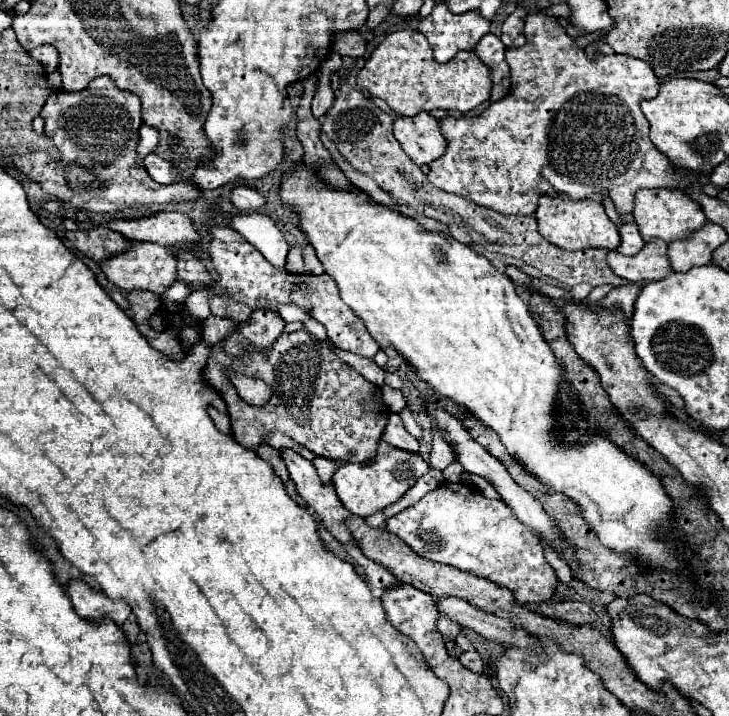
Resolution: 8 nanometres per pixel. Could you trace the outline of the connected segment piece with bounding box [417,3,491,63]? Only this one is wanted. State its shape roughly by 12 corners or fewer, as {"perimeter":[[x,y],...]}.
{"perimeter":[[437,3],[417,31],[443,63],[489,33],[479,11]]}

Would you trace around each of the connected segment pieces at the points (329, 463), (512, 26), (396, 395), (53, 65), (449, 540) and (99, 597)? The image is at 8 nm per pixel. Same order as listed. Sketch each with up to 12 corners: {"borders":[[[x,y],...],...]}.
{"borders":[[[316,457],[312,462],[321,481],[330,483],[339,463]],[[515,9],[503,23],[505,47],[525,43],[525,11]],[[381,387],[383,401],[393,413],[405,407],[403,393],[393,387]],[[47,45],[31,51],[47,73],[57,69],[57,53]],[[441,483],[387,519],[421,557],[521,605],[557,577],[503,501]],[[85,581],[67,585],[75,611],[93,621],[123,625],[131,607],[107,599]]]}

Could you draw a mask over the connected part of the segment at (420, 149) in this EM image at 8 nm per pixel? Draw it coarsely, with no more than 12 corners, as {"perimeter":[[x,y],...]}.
{"perimeter":[[427,111],[397,117],[393,133],[417,165],[447,147],[439,119]]}

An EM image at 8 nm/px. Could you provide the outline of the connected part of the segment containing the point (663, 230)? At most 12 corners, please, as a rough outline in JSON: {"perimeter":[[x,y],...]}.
{"perimeter":[[643,189],[633,209],[649,243],[689,239],[707,217],[675,189]]}

